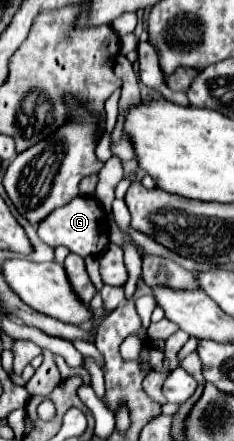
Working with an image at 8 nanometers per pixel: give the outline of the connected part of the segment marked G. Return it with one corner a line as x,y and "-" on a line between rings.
77,196
71,202
54,209
48,217
38,223
38,237
50,247
66,245
72,253
80,257
100,255
108,245
108,221
106,211
94,197

